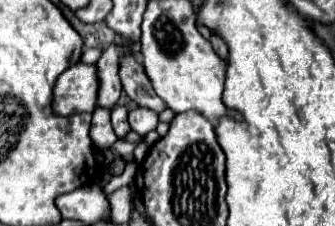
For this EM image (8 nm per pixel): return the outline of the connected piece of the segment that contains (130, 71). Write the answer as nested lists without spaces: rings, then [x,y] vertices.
[[[122,57],[120,61],[120,79],[122,79],[122,87],[128,93],[128,97],[146,109],[152,109],[156,113],[162,113],[166,109],[166,103],[160,101],[160,97],[154,93],[150,79],[142,67],[142,63],[138,63],[134,57]]]

